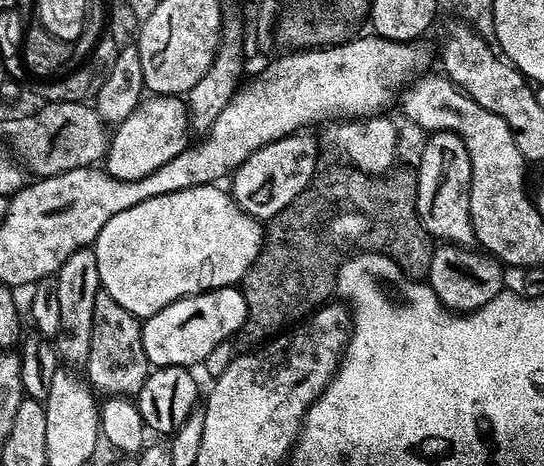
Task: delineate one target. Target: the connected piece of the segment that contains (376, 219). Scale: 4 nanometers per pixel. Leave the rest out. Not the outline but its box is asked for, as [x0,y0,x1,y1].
[237,163,433,347]

